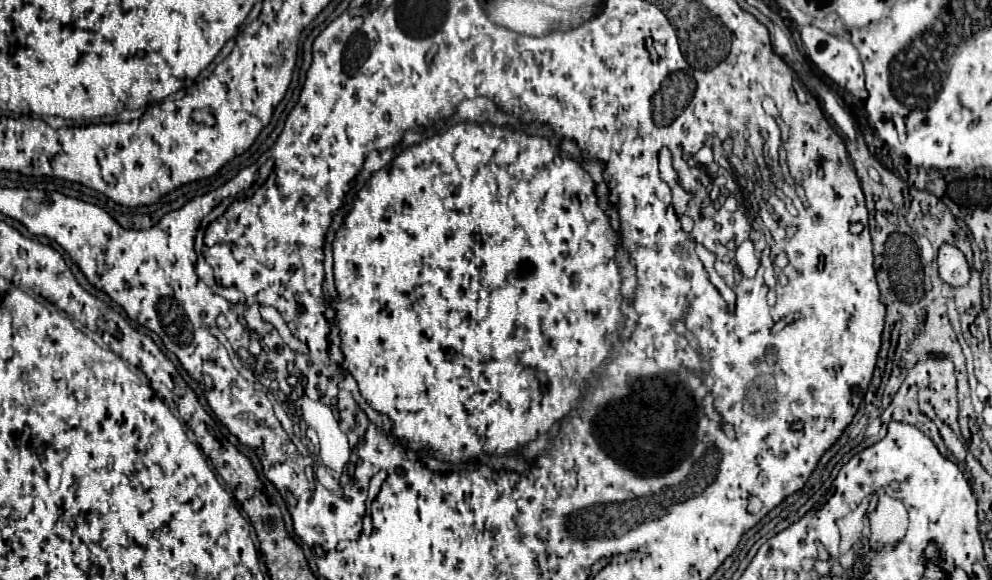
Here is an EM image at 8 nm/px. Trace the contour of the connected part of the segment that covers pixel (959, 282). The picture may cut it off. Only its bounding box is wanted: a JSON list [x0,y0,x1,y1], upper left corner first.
[936,244,970,286]

